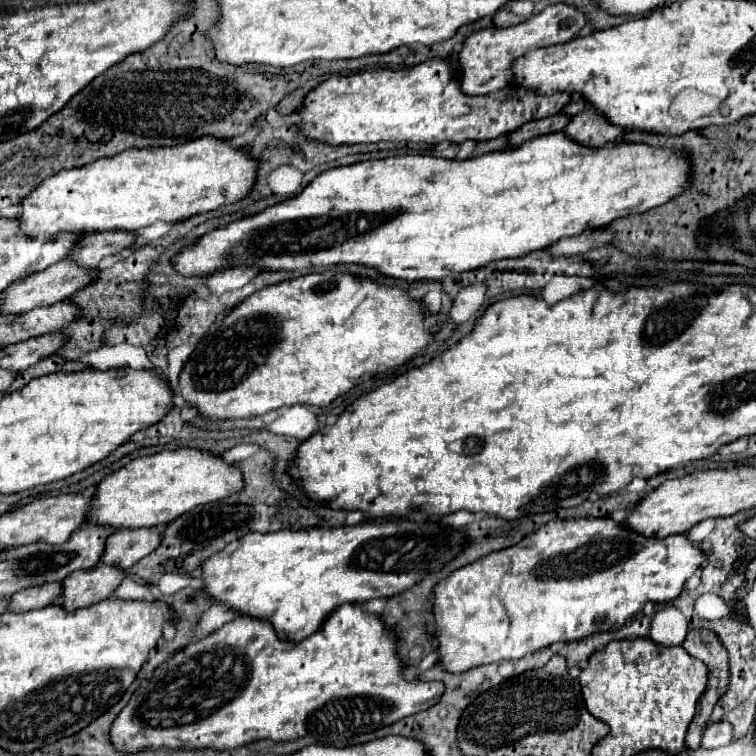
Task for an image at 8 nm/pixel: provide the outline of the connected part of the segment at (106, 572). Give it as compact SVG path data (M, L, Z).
M96 566L78 570L62 580L60 606L66 610L78 610L106 600L122 582L122 570L110 570L110 566Z

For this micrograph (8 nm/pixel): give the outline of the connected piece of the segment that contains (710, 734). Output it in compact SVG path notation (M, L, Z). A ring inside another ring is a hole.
M720 720L720 722L710 724L710 726L704 730L704 734L702 734L702 746L706 746L706 748L726 746L726 744L732 742L732 738L734 738L734 734L732 734L730 722Z

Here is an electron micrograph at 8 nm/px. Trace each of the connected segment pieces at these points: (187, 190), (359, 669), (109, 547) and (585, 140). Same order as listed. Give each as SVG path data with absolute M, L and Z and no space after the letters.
M202 138L198 142L188 142L186 146L170 148L146 148L146 150L126 150L114 158L100 158L80 168L60 170L46 180L42 180L28 196L20 200L22 212L16 220L26 236L38 234L90 234L108 230L134 232L138 228L150 226L154 222L178 222L202 212L216 210L218 206L242 200L254 186L256 180L256 158L252 158L242 148L234 148L226 142L214 142L214 138Z
M350 604L336 608L326 622L320 626L320 630L316 630L310 638L298 642L298 644L290 644L290 642L278 642L274 630L270 630L270 622L258 622L254 618L234 618L232 622L224 624L222 628L218 628L216 632L208 634L206 638L188 644L184 648L180 648L174 656L170 656L164 664L160 664L152 678L142 680L140 686L132 692L130 702L122 708L122 712L114 718L112 726L110 726L110 742L114 744L116 750L124 752L124 754L134 754L140 750L158 750L158 748L168 748L168 750L234 750L240 748L248 742L256 742L256 740L274 740L274 742L288 742L288 740L296 740L298 736L312 736L316 740L322 740L328 746L346 746L346 742L358 734L366 734L366 732L374 732L378 728L384 728L388 724L394 724L410 714L428 710L430 706L434 706L440 696L442 696L442 682L408 682L402 678L402 666L398 666L398 654L394 654L394 638L390 638L390 628L376 616L376 614L366 614L360 608L352 608Z
M138 528L138 530L114 530L106 538L106 548L100 560L116 568L130 568L134 562L150 554L158 546L160 528Z
M582 110L580 114L570 118L570 124L564 128L564 134L588 148L602 148L612 144L616 138L622 138L624 130L618 130L616 126L610 126L600 114L594 114L594 110Z

